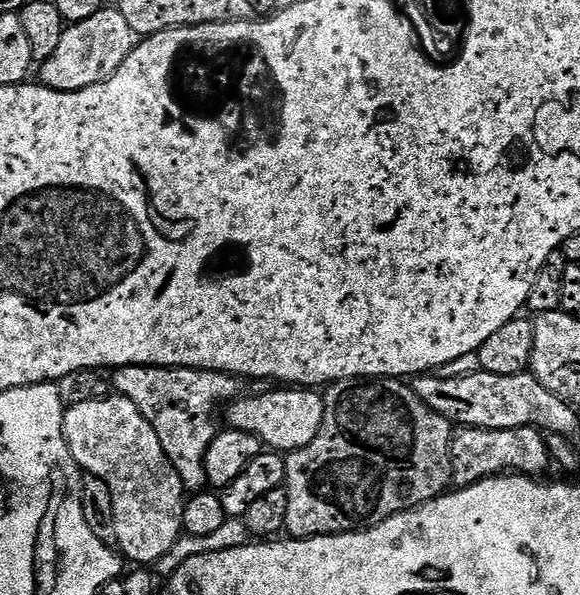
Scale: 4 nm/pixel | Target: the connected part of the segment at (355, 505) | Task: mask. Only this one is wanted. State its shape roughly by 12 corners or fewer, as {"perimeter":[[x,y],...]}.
{"perimeter":[[397,378],[325,387],[286,458],[291,539],[451,489],[450,419]]}

